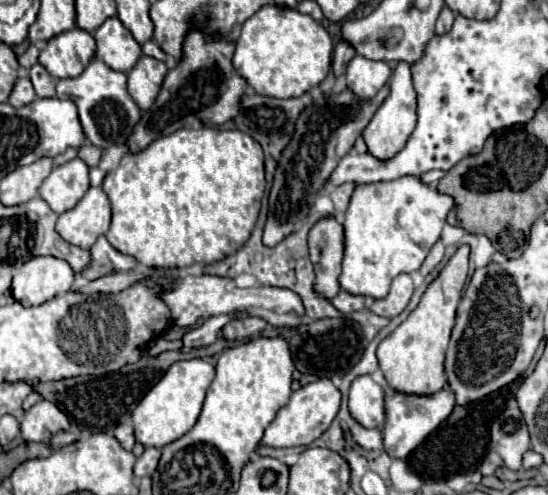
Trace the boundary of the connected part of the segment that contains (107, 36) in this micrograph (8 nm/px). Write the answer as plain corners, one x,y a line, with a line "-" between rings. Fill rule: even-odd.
117,16
107,18
93,34
97,42
95,56
105,60
109,68
129,72
141,56
141,46
133,40
131,32
121,24

